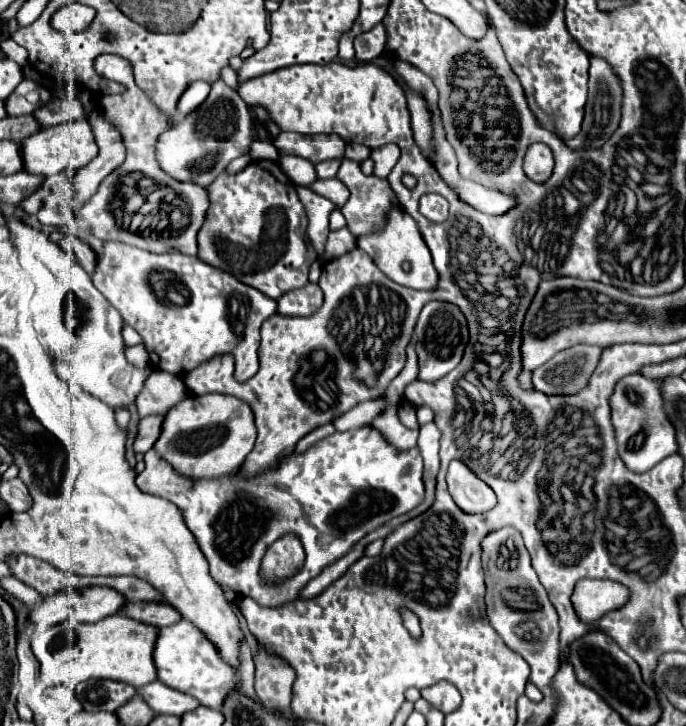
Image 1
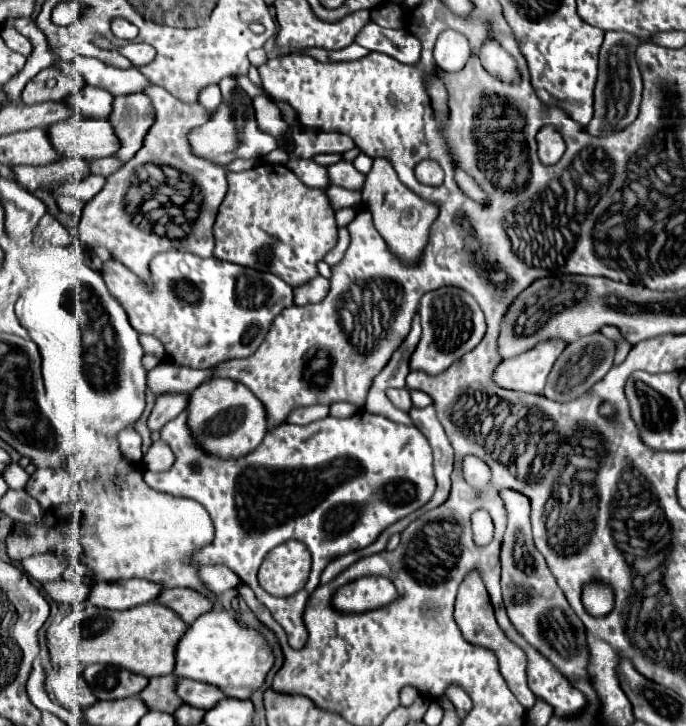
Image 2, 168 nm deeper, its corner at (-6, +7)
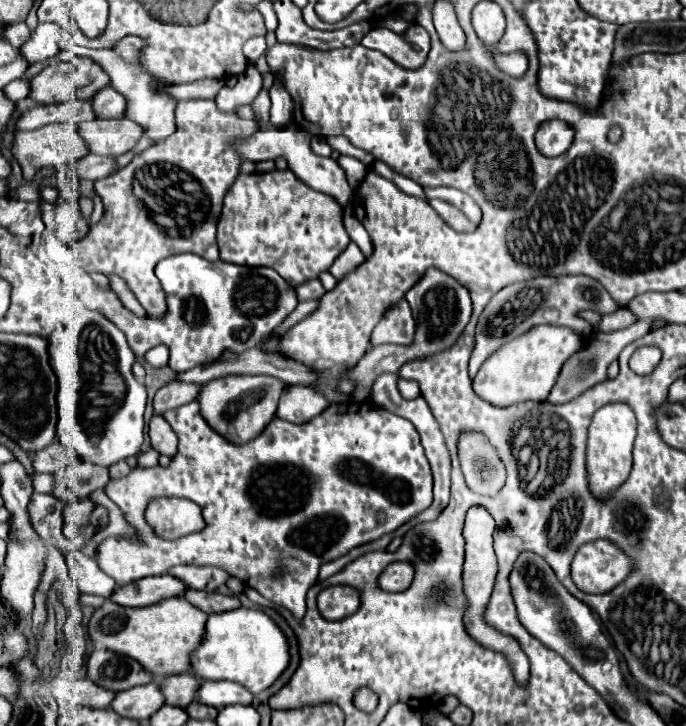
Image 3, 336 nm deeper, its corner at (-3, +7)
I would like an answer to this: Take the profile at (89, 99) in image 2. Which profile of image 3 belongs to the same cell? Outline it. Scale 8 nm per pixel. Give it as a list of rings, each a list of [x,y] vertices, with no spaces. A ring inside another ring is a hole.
[[[106,87],[92,99],[92,105],[96,107],[96,115],[100,119],[120,119],[126,111],[126,97],[120,95],[114,87]]]

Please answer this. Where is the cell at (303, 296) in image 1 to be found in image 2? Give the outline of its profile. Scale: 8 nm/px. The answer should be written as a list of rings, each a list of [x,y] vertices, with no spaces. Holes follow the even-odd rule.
[[[317,275],[315,279],[307,281],[305,285],[299,285],[293,289],[295,295],[295,305],[309,305],[309,303],[319,303],[321,299],[325,299],[329,291],[329,281],[321,275]]]

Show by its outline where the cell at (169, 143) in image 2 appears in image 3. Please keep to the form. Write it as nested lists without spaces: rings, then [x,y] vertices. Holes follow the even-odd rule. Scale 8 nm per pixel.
[[[208,99],[180,101],[176,107],[176,127],[174,135],[138,153],[110,177],[94,183],[94,191],[104,203],[104,217],[82,241],[72,245],[86,273],[122,277],[146,309],[146,315],[154,319],[160,319],[166,311],[166,295],[154,275],[160,259],[176,253],[196,253],[208,261],[218,261],[216,223],[220,219],[222,199],[244,163],[232,141],[240,135],[248,137],[260,131],[258,121],[244,121],[234,113],[222,113]],[[138,173],[144,173],[142,179]],[[134,183],[140,183],[144,193],[138,193]],[[152,201],[156,211],[150,207]]]

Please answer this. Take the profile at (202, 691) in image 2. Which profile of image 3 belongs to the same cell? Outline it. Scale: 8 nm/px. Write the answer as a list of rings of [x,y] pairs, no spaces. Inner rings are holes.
[[[204,681],[200,685],[198,699],[202,703],[222,709],[222,707],[234,705],[234,703],[250,705],[254,695],[248,689],[244,689],[240,683],[234,683],[234,681]]]

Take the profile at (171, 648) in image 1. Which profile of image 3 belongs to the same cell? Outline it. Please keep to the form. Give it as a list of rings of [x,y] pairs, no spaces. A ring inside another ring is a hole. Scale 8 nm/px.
[[[234,609],[224,613],[214,613],[208,617],[206,635],[200,647],[192,653],[192,669],[200,679],[210,681],[236,681],[254,695],[268,689],[288,667],[290,663],[290,645],[284,631],[258,609]],[[256,657],[258,663],[256,663]]]

